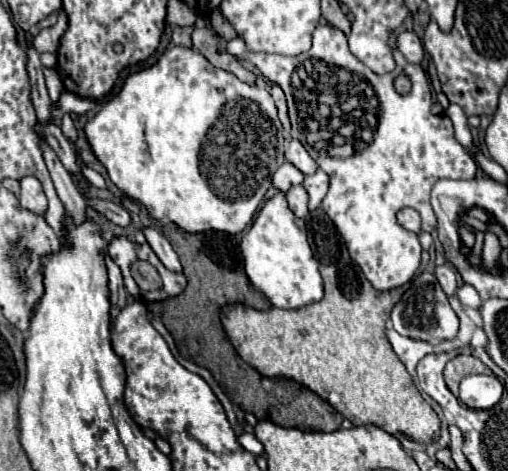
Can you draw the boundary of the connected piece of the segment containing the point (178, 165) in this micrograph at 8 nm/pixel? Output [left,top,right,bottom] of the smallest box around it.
[85,45,285,235]

